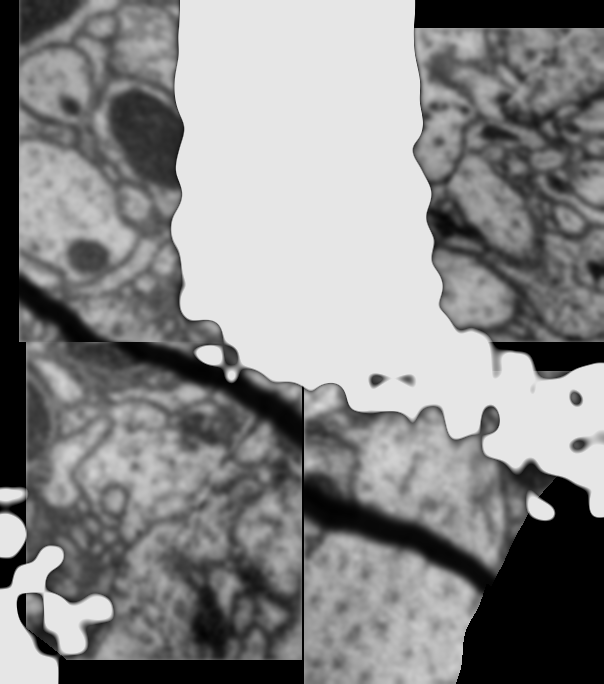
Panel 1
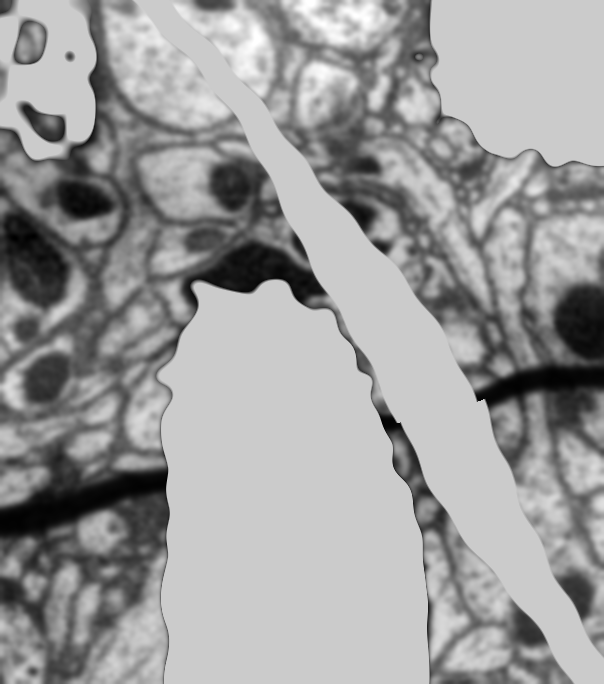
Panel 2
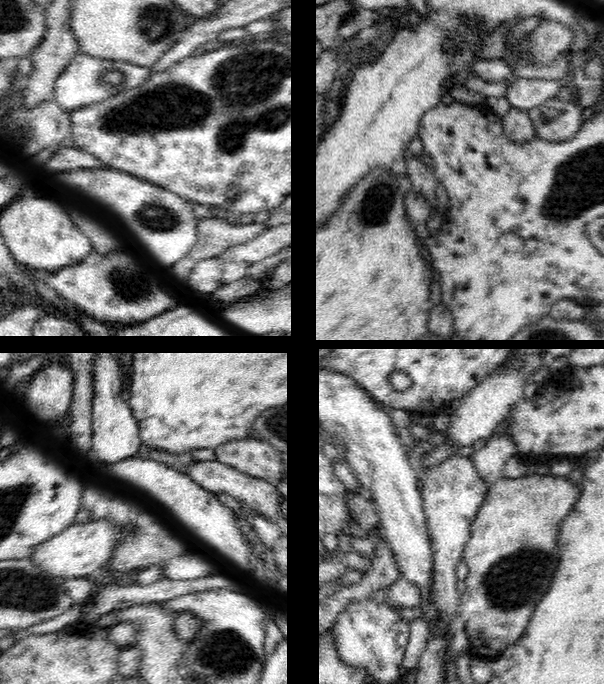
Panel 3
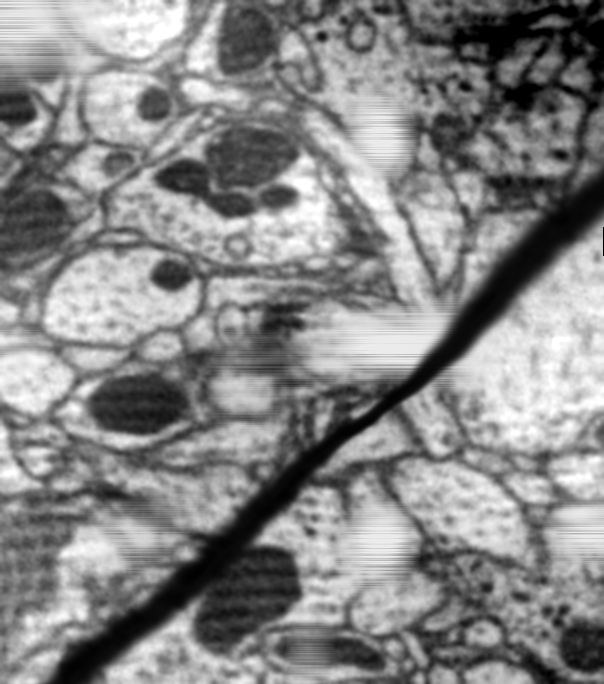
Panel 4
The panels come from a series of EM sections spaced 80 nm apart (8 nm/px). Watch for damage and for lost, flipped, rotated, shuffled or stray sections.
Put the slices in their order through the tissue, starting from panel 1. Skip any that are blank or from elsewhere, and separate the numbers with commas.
1, 4, 3, 2

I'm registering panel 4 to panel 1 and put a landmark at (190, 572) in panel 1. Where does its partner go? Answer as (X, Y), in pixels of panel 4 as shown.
(461, 65)

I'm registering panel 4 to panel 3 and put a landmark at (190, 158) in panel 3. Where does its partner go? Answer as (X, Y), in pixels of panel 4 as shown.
(201, 220)

